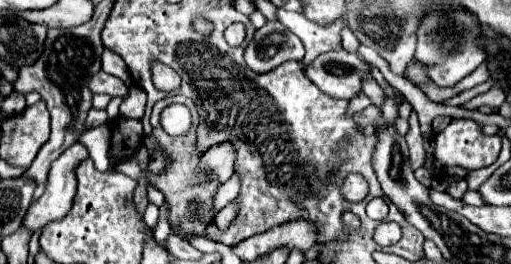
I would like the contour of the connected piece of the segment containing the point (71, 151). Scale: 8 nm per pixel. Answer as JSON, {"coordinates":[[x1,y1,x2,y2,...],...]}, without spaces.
{"coordinates":[[73,144,59,156,59,160,51,164,45,194,41,196,39,202,31,204,23,220,27,228,37,232,39,228,45,228,51,222,61,220,71,210,73,198,77,192,75,170,87,158,87,154,89,152,83,144]]}

